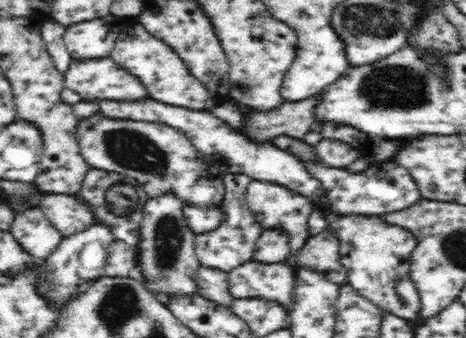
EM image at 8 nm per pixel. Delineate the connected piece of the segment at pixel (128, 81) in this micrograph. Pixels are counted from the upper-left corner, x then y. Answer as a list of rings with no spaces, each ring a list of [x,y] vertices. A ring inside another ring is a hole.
[[[109,56],[107,58],[93,58],[93,60],[72,59],[71,65],[65,74],[65,87],[77,92],[81,101],[131,101],[135,102],[147,98],[145,86],[127,70],[120,68]]]

